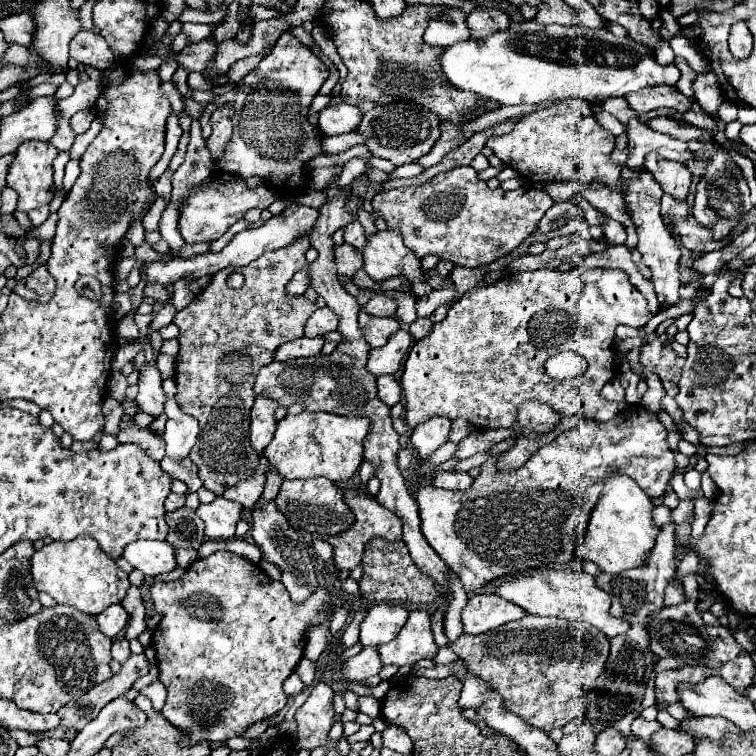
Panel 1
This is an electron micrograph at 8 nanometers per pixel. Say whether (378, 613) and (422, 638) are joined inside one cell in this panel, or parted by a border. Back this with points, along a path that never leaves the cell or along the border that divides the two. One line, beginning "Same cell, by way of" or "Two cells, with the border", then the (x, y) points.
Two cells, with the border (377, 647), (381, 644), (388, 644), (397, 636), (399, 630), (405, 625), (411, 608)

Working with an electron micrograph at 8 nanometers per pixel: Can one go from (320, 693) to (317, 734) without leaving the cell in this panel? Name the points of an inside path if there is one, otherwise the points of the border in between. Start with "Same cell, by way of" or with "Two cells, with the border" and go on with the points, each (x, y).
Same cell, by way of (319, 714)

